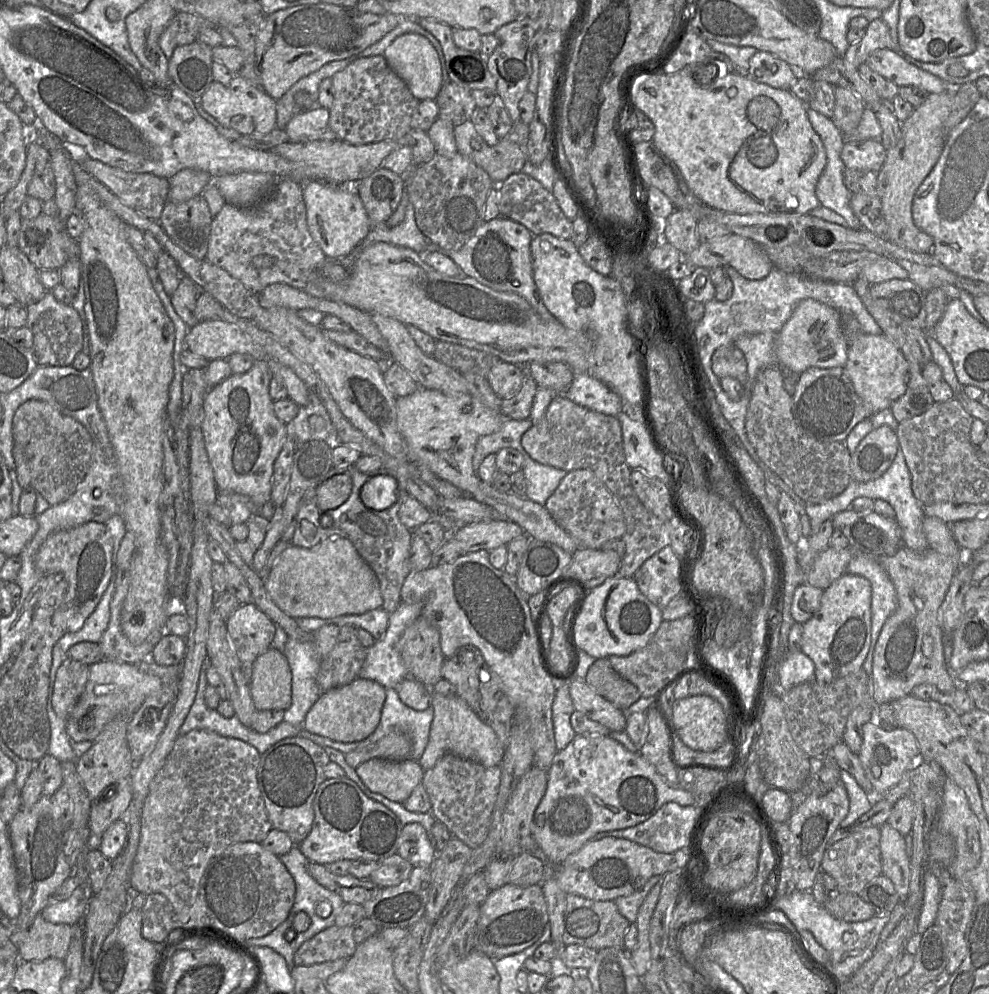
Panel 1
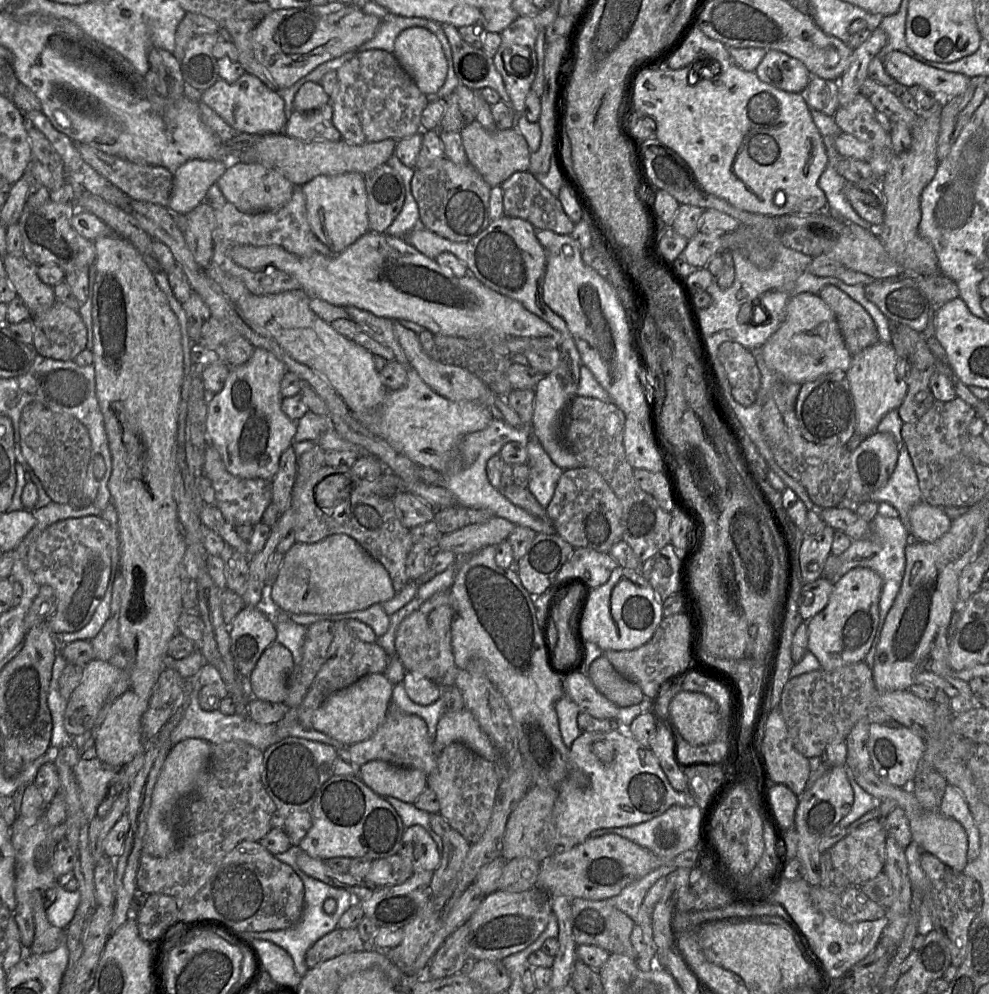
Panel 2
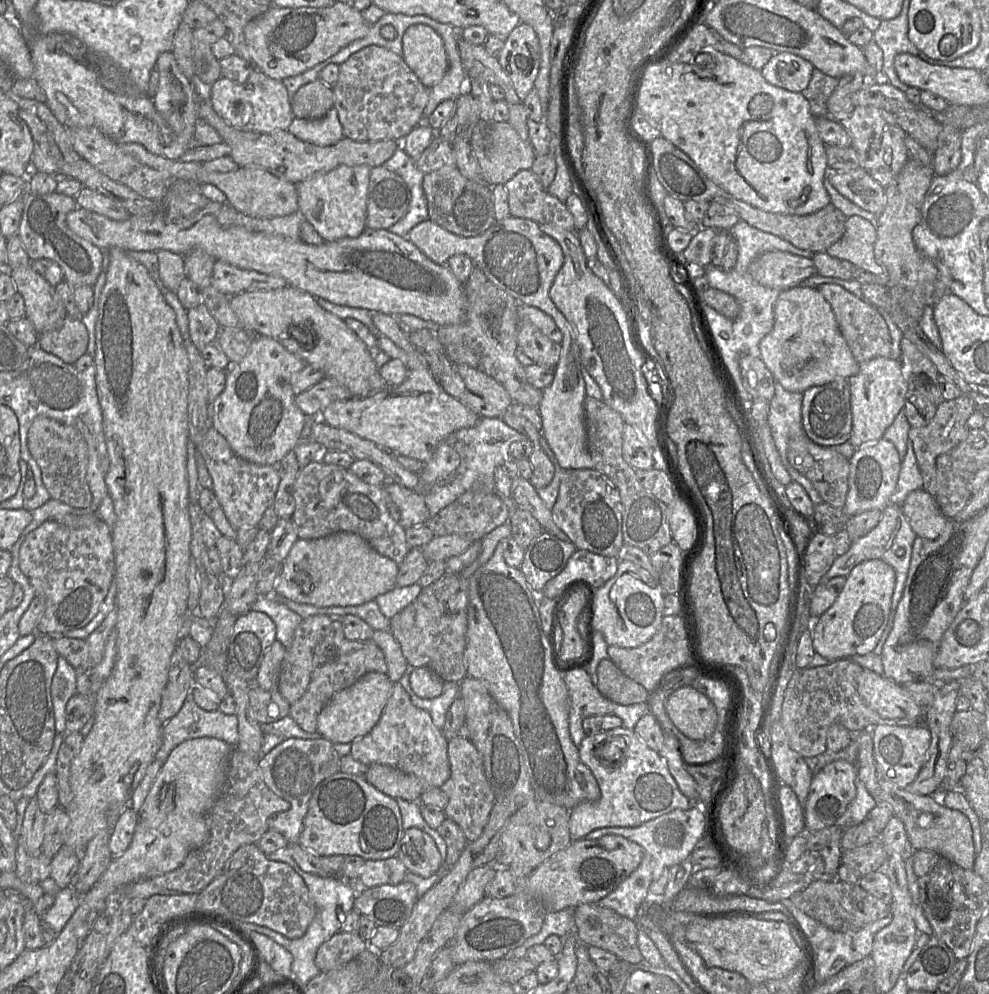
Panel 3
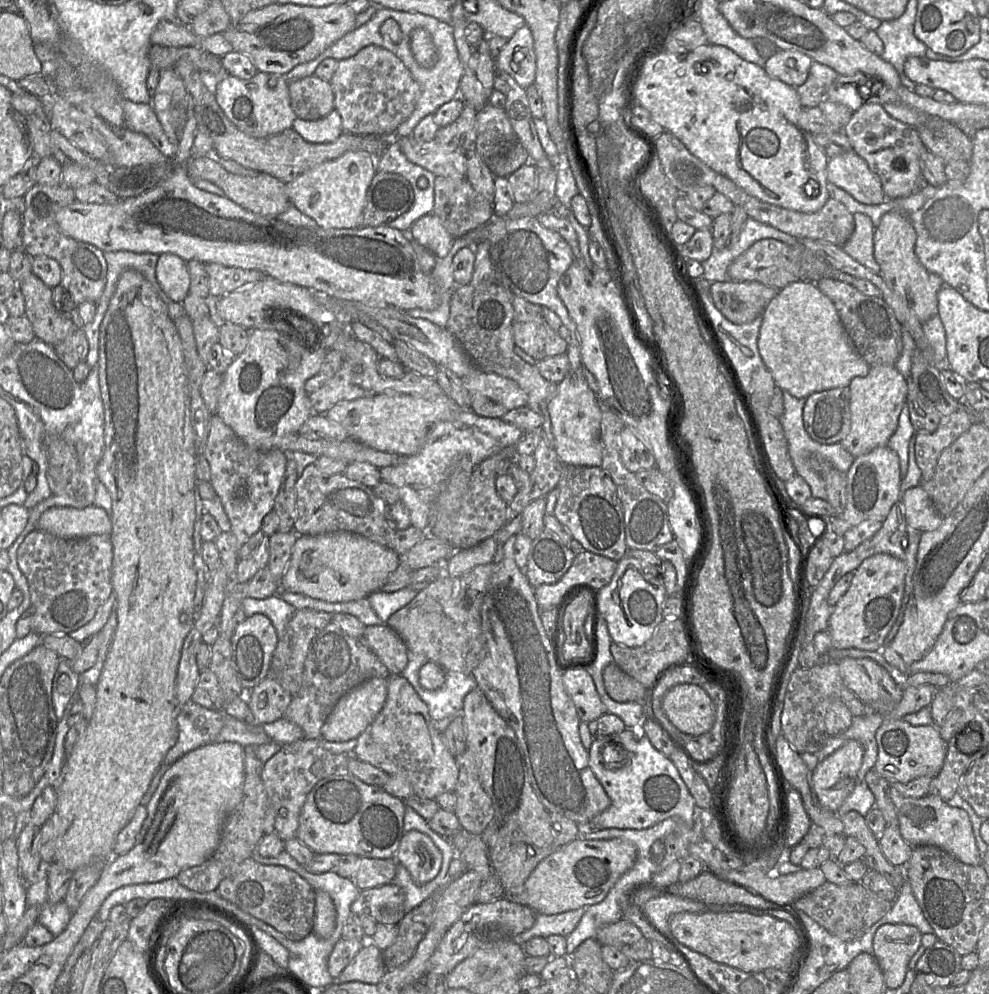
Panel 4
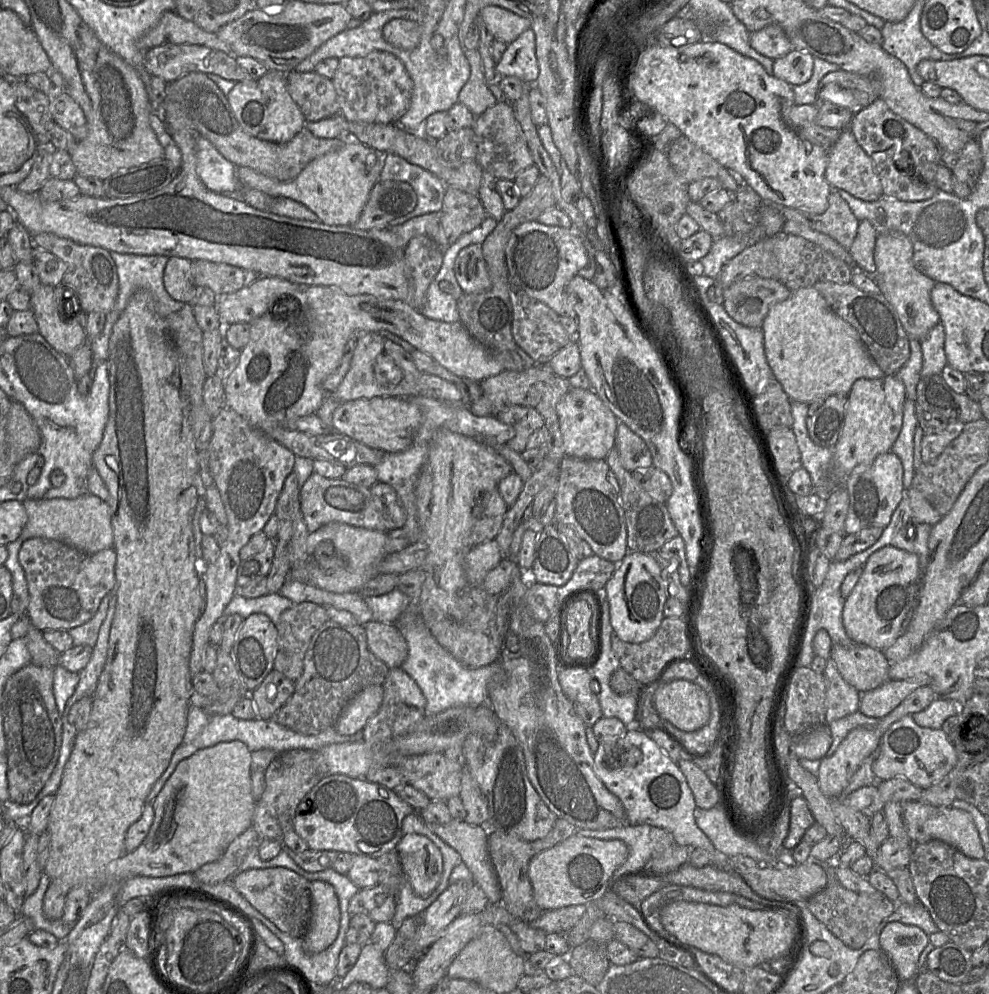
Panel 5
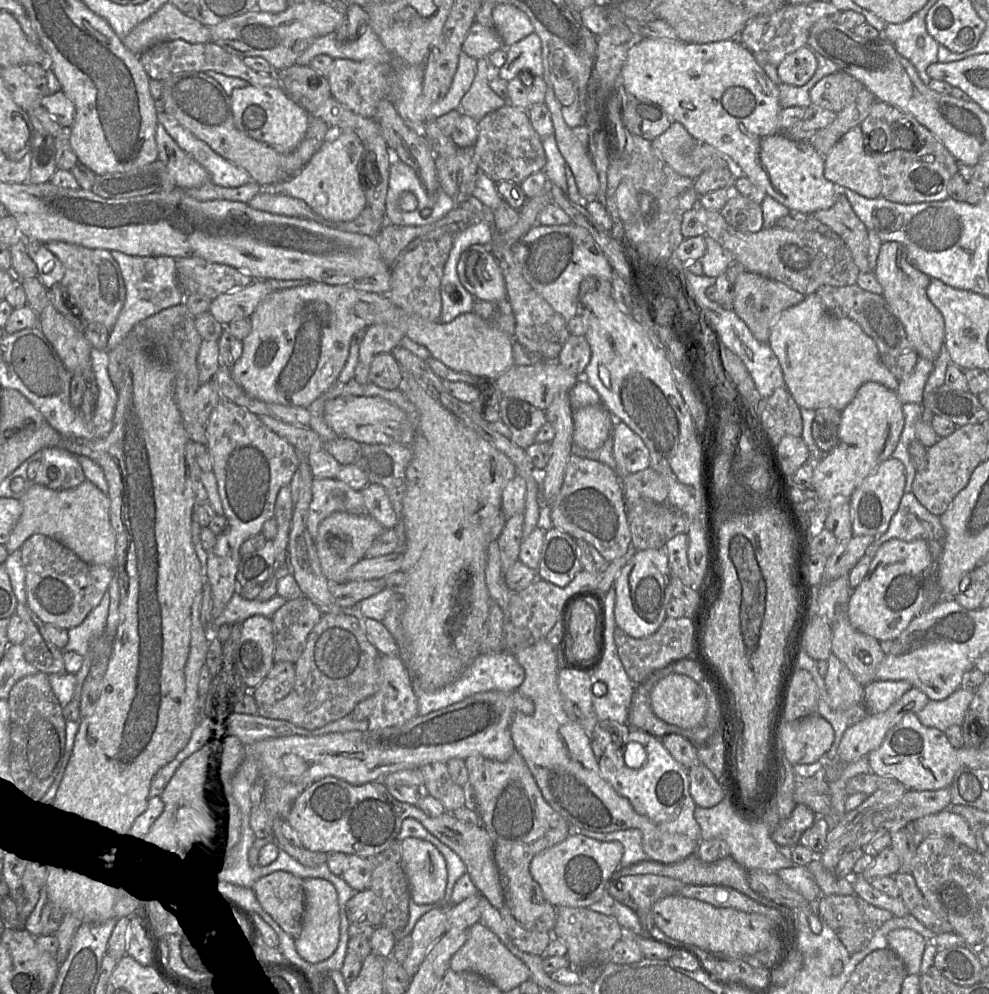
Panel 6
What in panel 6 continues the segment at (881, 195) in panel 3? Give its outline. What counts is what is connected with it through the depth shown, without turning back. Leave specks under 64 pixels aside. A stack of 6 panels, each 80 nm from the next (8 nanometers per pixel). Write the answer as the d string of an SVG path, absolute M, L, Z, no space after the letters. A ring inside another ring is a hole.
M861 126L846 132L824 158L824 176L837 187L848 188L861 196L875 199L881 196L881 178L877 165L864 147Z

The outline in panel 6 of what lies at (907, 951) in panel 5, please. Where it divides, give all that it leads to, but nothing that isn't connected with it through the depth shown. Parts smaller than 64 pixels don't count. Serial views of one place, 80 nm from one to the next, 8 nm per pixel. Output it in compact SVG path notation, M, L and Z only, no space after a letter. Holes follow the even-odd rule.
M910 928L892 930L887 936L888 948L904 962L908 975L920 974L920 966L927 939Z

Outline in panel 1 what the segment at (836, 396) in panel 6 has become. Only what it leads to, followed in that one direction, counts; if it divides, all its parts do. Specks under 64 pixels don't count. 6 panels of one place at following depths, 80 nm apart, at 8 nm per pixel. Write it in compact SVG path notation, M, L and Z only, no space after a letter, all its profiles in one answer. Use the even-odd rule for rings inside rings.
M808 298L800 301L776 335L775 352L783 370L801 374L811 367L845 366L848 360L848 340L843 332L841 317L838 310L817 300Z

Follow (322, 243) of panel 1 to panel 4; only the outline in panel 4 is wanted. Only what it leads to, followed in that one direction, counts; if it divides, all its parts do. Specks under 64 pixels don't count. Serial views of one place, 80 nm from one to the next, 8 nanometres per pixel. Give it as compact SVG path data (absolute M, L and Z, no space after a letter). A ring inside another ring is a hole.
M349 151L298 175L286 183L286 193L301 213L324 229L351 229L361 226L367 190L377 172L376 163L367 152Z

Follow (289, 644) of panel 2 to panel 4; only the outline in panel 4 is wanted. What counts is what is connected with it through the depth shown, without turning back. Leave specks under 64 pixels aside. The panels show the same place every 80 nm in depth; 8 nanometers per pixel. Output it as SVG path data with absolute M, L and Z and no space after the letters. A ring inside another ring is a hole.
M278 594L265 599L246 597L242 606L246 617L256 613L266 615L275 627L278 639L284 635L288 622L297 611Z

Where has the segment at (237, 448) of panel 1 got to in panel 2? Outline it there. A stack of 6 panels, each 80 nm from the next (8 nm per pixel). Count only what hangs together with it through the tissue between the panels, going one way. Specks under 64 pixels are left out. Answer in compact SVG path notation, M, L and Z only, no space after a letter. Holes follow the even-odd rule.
M255 348L250 359L237 367L230 367L221 391L208 397L206 435L208 443L216 448L229 473L241 478L261 478L272 481L279 467L282 453L292 445L297 421L291 420L281 409L283 397L281 380L287 372L285 364L263 349Z

